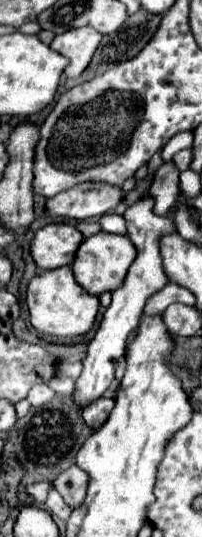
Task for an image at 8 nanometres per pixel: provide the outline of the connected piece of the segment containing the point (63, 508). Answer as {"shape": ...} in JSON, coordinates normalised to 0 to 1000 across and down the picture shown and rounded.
{"shape":[[[252,911],[223,940],[233,940],[233,952],[252,952],[262,959],[282,959],[292,966],[322,966],[322,970],[342,966],[342,959],[351,959],[351,952],[361,952],[361,948],[312,933],[312,926],[302,926],[272,911]]]}

